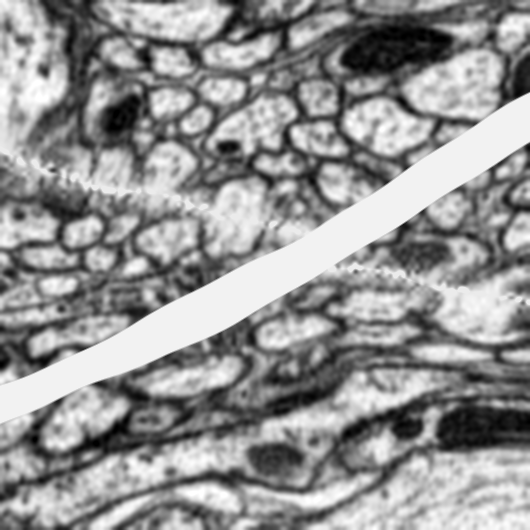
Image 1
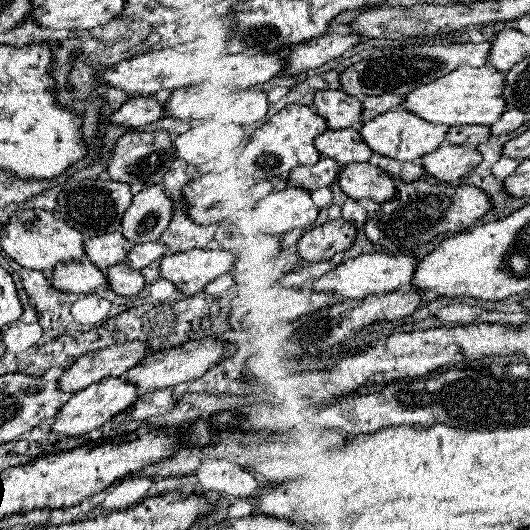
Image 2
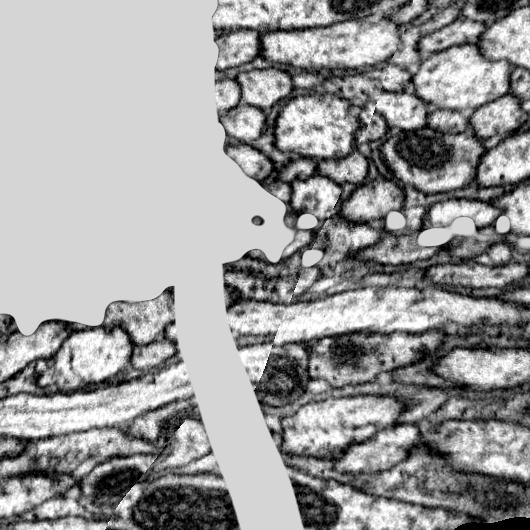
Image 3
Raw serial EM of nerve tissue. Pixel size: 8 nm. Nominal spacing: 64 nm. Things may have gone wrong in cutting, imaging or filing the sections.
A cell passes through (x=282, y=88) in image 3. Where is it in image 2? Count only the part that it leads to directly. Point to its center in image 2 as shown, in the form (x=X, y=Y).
(x=246, y=107)

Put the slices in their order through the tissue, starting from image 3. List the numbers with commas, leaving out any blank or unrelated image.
3, 1, 2

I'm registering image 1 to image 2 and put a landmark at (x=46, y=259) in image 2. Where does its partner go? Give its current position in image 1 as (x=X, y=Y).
(x=10, y=240)

